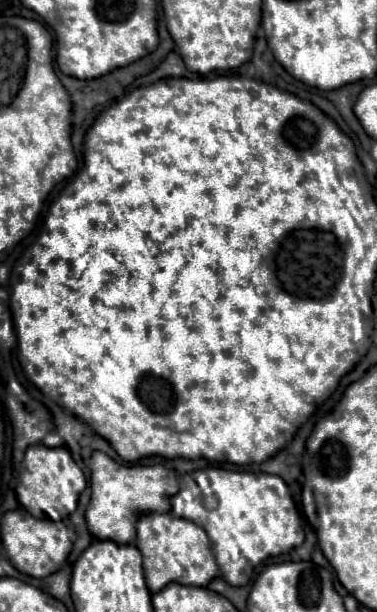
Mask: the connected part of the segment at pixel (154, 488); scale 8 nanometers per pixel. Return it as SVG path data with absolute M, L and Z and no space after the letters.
M94 451L90 459L90 491L92 499L86 509L88 531L96 539L134 543L136 521L142 513L170 511L170 499L178 493L178 479L172 469L166 469L162 465L124 467L110 459L106 453Z

